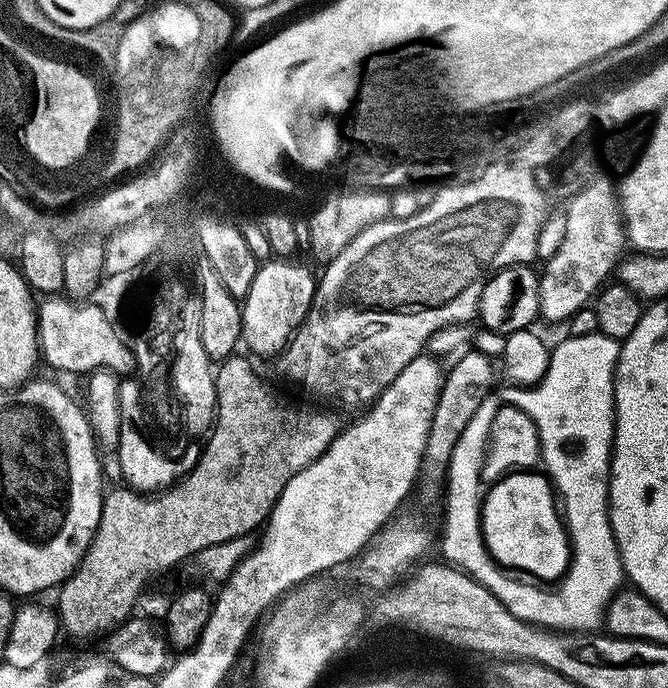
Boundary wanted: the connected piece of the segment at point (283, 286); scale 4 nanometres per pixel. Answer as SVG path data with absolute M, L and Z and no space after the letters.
M292 258L263 261L256 269L249 292L242 299L242 344L249 348L247 351L253 357L275 357L283 352L310 310L318 280L306 265L294 261Z

